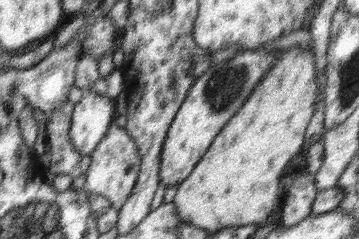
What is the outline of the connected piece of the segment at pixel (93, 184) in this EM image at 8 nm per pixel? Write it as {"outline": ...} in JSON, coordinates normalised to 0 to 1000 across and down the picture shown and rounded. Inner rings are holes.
{"outline":[[[318,506],[287,586],[276,594],[253,644],[253,682],[231,787],[237,812],[242,820],[292,820],[298,837],[309,841],[309,866],[329,883],[348,854],[351,833],[359,828],[382,762],[390,686],[390,644],[376,590],[343,527]]]}

